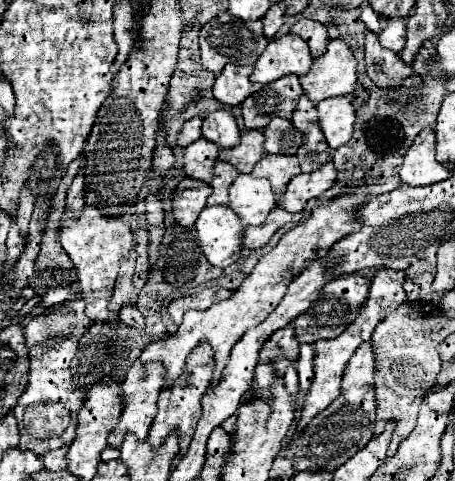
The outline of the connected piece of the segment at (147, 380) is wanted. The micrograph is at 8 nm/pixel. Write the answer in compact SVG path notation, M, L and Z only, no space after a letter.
M135 361L133 367L129 369L125 381L121 383L121 391L123 391L123 411L121 411L121 417L119 417L119 423L117 427L109 433L109 447L115 447L119 449L121 443L123 443L123 437L127 433L133 433L139 441L143 441L147 437L147 431L149 431L149 425L157 413L157 397L161 393L161 387L163 387L163 375L165 375L165 369L161 369L161 363L147 363L145 367Z

